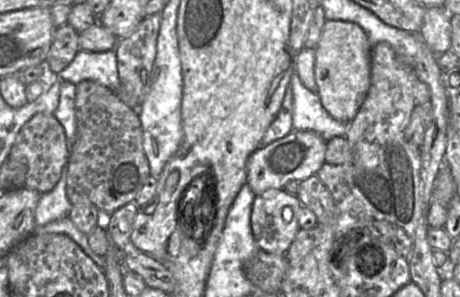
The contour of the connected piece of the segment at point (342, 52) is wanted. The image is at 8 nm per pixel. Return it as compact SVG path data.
M327 20L315 49L315 82L324 109L335 120L350 123L360 109L371 84L371 44L356 23Z

